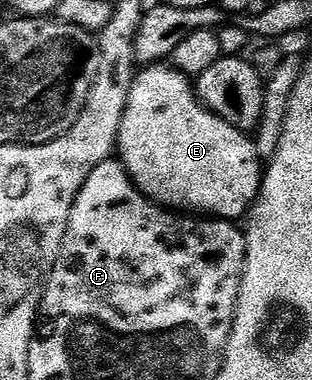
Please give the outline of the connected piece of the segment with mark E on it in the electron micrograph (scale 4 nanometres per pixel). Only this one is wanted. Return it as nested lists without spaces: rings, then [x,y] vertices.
[[[149,65],[136,72],[115,151],[118,156],[121,154],[119,162],[133,184],[154,203],[177,213],[237,221],[252,208],[261,192],[263,160],[257,153],[256,142],[208,111],[198,99],[190,76],[172,65]]]

